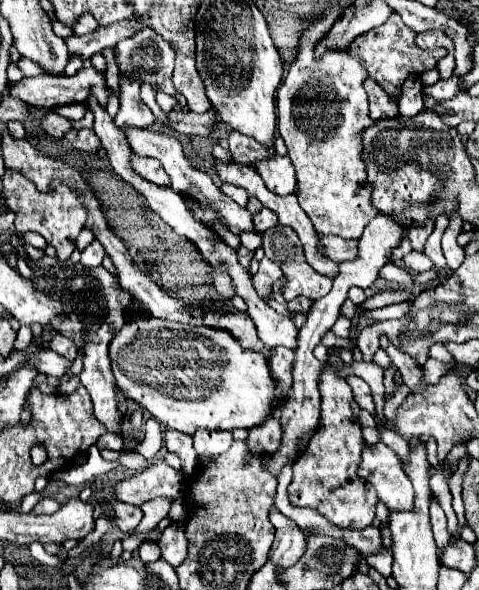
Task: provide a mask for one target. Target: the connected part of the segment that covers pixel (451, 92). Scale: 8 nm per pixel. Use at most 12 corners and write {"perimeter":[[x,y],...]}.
{"perimeter":[[458,75],[424,87],[438,101],[452,99],[462,91]]}

